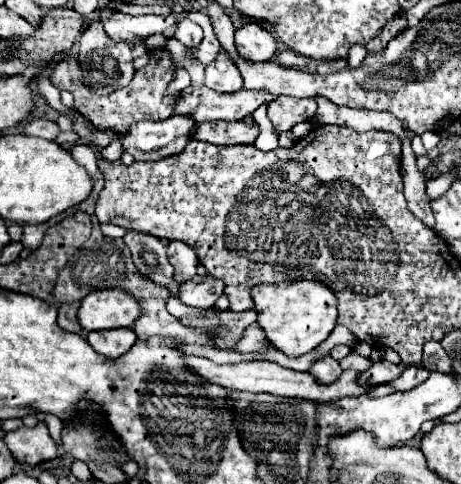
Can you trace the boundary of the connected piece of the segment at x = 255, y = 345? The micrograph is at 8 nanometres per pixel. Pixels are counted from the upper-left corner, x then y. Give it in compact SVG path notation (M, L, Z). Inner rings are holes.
M252 324L250 330L246 330L246 338L242 338L238 344L236 344L236 352L242 352L242 354L248 354L248 352L254 352L254 350L262 350L262 348L268 348L270 344L266 344L266 336L262 336L262 330Z

